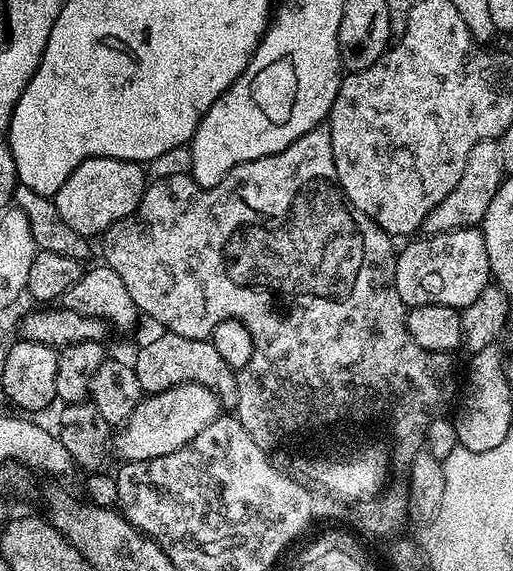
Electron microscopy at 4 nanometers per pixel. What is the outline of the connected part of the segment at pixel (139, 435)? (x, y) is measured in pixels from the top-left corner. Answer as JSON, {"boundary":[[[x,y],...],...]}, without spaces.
{"boundary":[[[180,384],[171,390],[163,390],[146,395],[141,404],[129,415],[129,419],[116,429],[111,444],[122,457],[122,461],[150,460],[151,458],[163,458],[163,454],[171,454],[183,446],[187,446],[199,434],[201,430],[207,430],[211,422],[215,422],[222,411],[221,402],[216,394],[202,384]]]}

